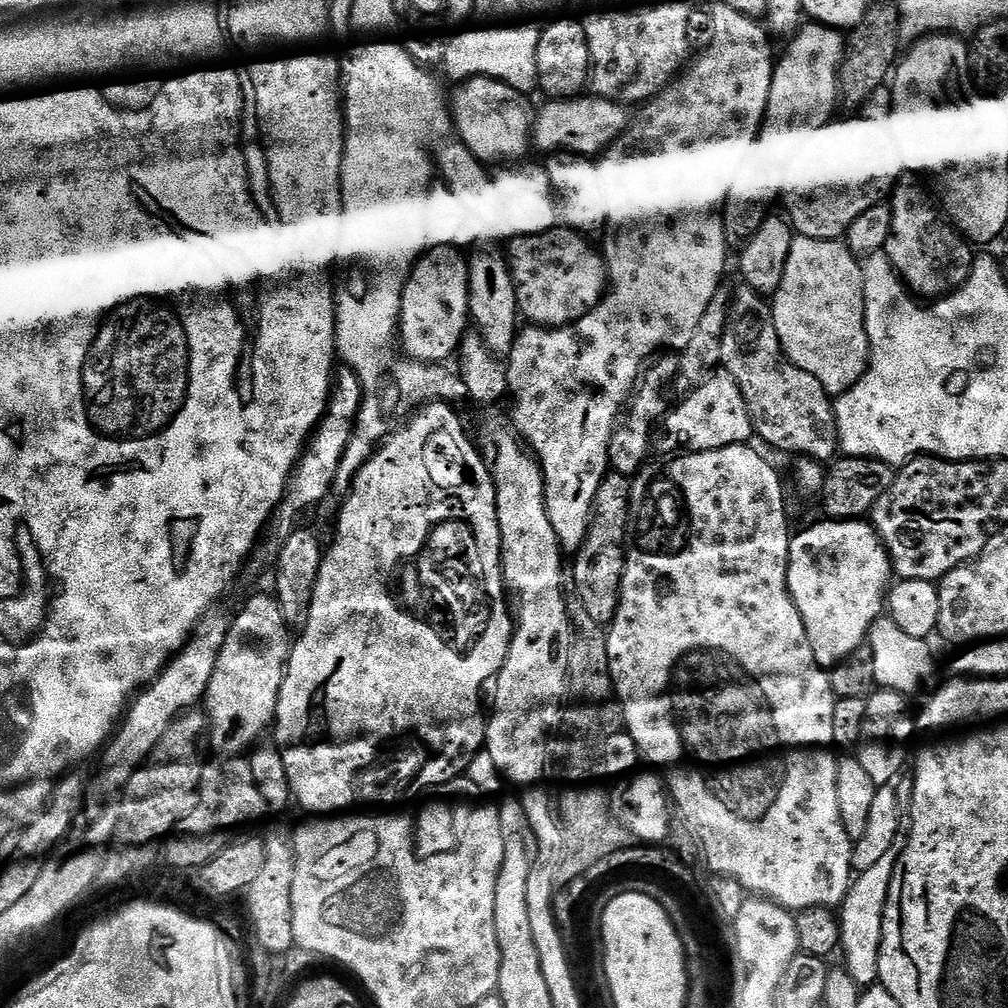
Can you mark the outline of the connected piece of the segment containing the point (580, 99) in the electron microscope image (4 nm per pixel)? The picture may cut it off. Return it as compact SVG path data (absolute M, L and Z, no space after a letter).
M581 94L570 100L549 99L544 109L537 111L532 125L532 142L544 154L553 152L574 152L577 156L599 157L609 146L630 127L629 109L615 100L604 100L595 94Z

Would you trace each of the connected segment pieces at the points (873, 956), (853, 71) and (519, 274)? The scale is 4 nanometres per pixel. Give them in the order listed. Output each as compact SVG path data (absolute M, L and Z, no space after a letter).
M897 840L884 857L871 866L869 870L859 873L849 885L847 896L838 908L840 922L839 951L844 952L842 967L861 990L867 990L880 979L878 958L882 946L882 926L884 925L885 902L888 901L889 886L896 864L904 851L905 843Z
M873 3L862 22L847 33L844 61L840 64L840 100L843 107L845 104L848 108L863 109L870 94L885 87L902 48L900 25L900 10L895 3Z
M557 226L552 228L546 234L538 234L537 236L516 236L513 239L513 244L506 248L506 255L508 258L508 265L512 271L514 278L514 290L516 291L516 306L521 317L528 319L527 323L532 326L539 326L541 328L563 328L565 324L575 324L592 311L597 304L604 298L605 292L608 290L608 265L605 264L603 255L599 251L596 252L591 248L589 241L581 236L579 232L573 232L571 228Z

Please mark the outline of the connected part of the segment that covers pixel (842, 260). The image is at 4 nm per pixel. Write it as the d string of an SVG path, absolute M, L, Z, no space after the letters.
M797 235L792 241L790 254L786 258L786 274L782 274L782 286L776 291L776 295L771 297L770 307L772 309L772 321L778 330L778 338L785 354L788 355L792 363L797 364L802 370L806 370L806 374L814 374L814 378L818 378L818 382L822 382L822 386L829 396L838 397L843 392L851 390L858 383L862 378L862 374L868 368L869 354L868 335L864 325L864 319L866 318L866 310L864 309L864 270L861 261L848 249L847 243L843 239L819 240L818 238L806 238Z

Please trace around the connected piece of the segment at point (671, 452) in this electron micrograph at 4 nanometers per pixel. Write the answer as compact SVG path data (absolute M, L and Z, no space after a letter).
M718 368L696 387L682 404L675 405L662 418L652 438L653 449L670 458L679 454L748 444L754 436L752 419L746 410L746 400L742 398L742 392L738 390L734 378L730 378L729 372Z

